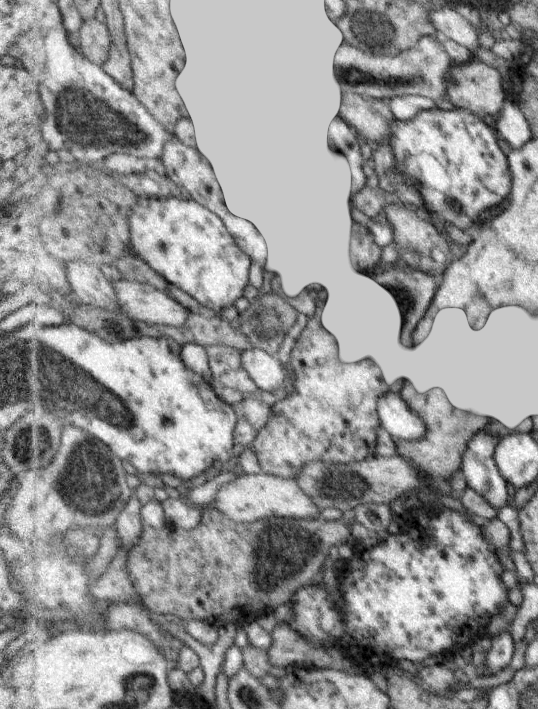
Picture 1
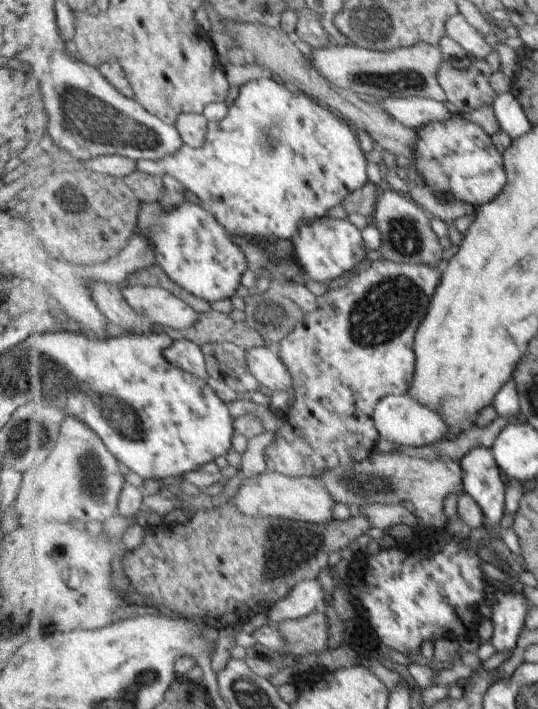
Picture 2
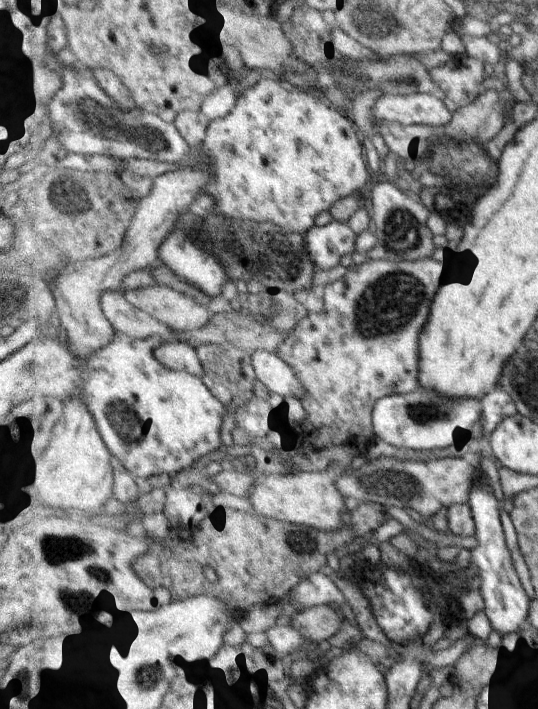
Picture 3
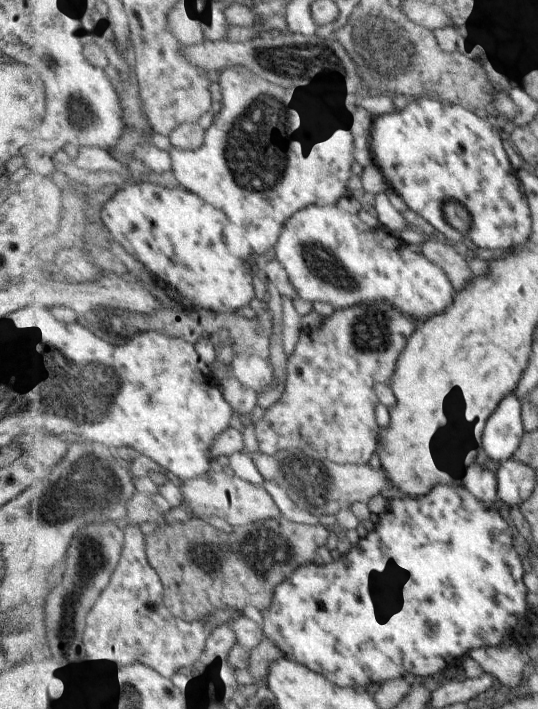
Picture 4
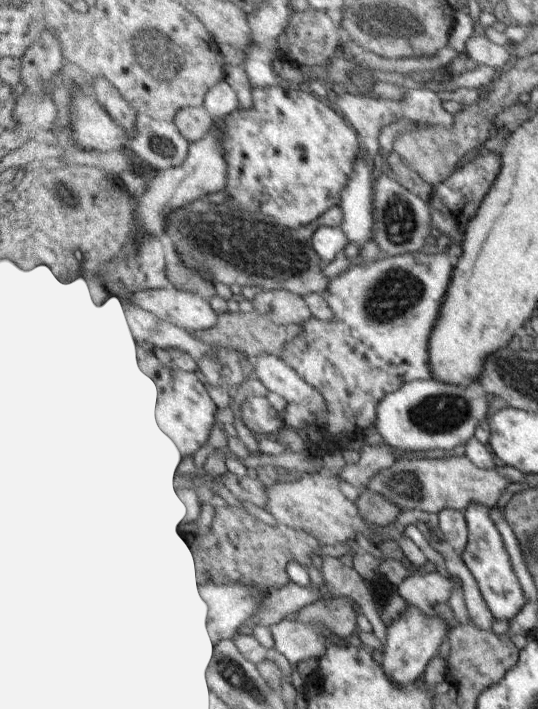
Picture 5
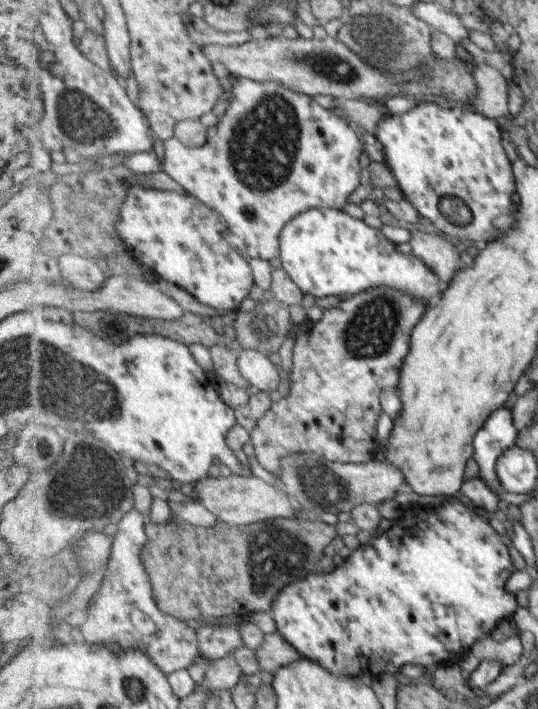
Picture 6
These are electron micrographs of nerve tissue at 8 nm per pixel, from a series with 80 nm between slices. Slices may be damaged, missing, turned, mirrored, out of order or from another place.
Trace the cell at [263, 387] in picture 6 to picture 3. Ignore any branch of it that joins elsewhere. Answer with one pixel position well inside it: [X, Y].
[278, 376]

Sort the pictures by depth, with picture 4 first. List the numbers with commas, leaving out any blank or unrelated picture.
4, 6, 1, 2, 3, 5

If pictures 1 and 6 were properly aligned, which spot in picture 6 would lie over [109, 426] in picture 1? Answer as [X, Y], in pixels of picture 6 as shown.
[109, 426]

